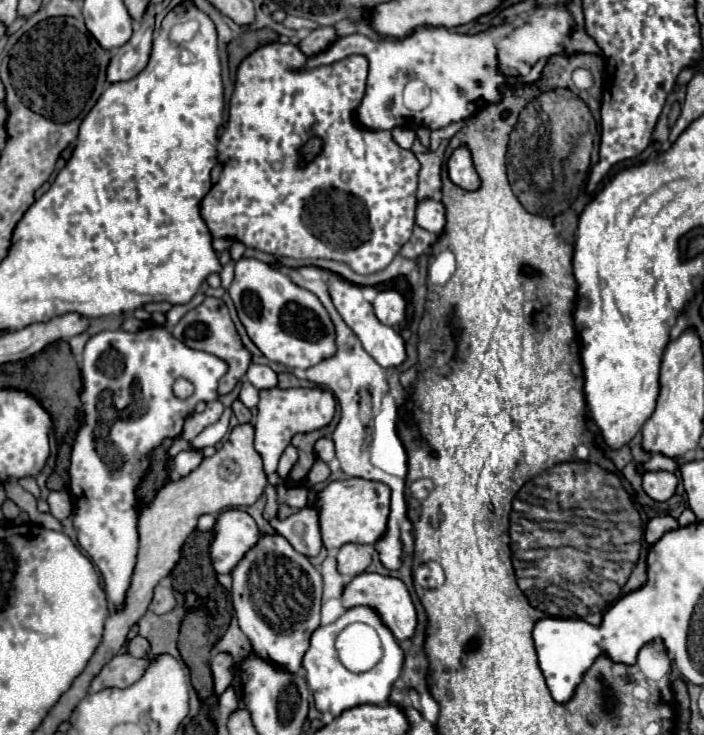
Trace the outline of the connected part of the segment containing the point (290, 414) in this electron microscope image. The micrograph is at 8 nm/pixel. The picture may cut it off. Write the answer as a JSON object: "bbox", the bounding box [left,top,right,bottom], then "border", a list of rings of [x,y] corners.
{"bbox":[255,386,337,486],"border":[[[318,386],[309,388],[295,388],[295,390],[281,390],[281,388],[269,388],[259,392],[259,414],[255,418],[255,448],[263,458],[265,472],[269,476],[269,484],[277,486],[283,480],[277,478],[277,462],[283,454],[283,450],[291,444],[291,438],[299,432],[311,432],[321,426],[327,426],[334,417],[337,402],[329,390]]]}

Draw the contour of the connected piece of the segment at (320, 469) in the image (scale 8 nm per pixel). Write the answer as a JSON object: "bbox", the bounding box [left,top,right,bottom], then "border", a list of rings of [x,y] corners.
{"bbox":[305,460,331,488],"border":[[[315,460],[315,464],[311,466],[311,470],[309,470],[307,478],[305,478],[305,486],[307,486],[307,488],[313,488],[313,486],[317,486],[319,482],[325,482],[325,480],[329,478],[329,474],[331,474],[329,466],[327,466],[325,462],[321,462],[321,460]]]}

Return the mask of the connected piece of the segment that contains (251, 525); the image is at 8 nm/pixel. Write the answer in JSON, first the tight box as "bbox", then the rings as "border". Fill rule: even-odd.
{"bbox":[209,508,261,572],"border":[[[237,508],[223,510],[217,516],[209,550],[215,572],[231,572],[233,566],[245,556],[245,552],[257,544],[259,534],[261,532],[255,520],[247,512]]]}

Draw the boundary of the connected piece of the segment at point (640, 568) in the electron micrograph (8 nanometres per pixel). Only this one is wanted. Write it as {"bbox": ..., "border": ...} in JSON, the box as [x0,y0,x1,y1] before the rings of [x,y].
{"bbox":[623,550,647,594],"border":[[[643,550],[641,558],[637,560],[637,564],[635,564],[635,568],[633,568],[633,572],[631,572],[629,580],[627,580],[627,584],[623,586],[623,594],[629,594],[633,590],[643,588],[645,582],[647,582],[647,574],[645,574],[645,550]]]}

